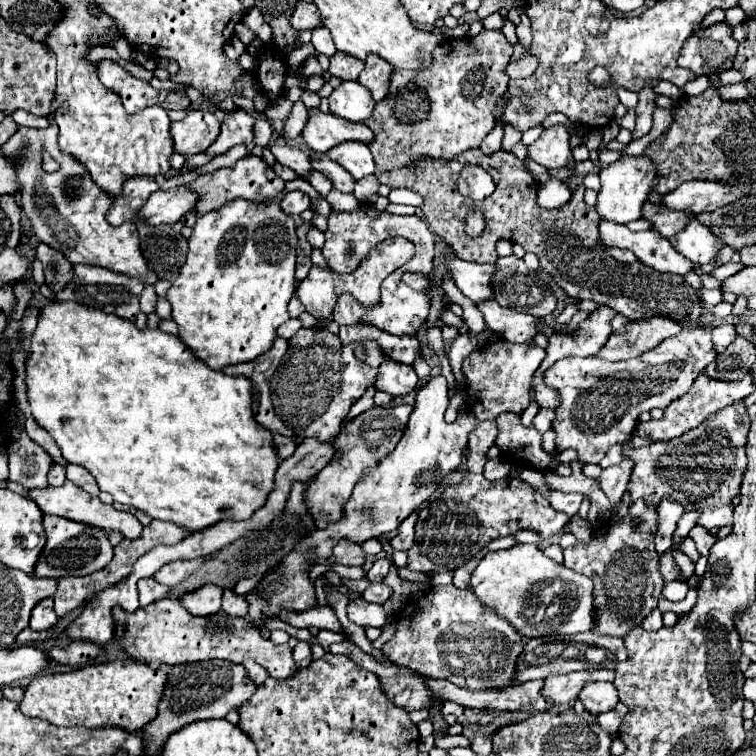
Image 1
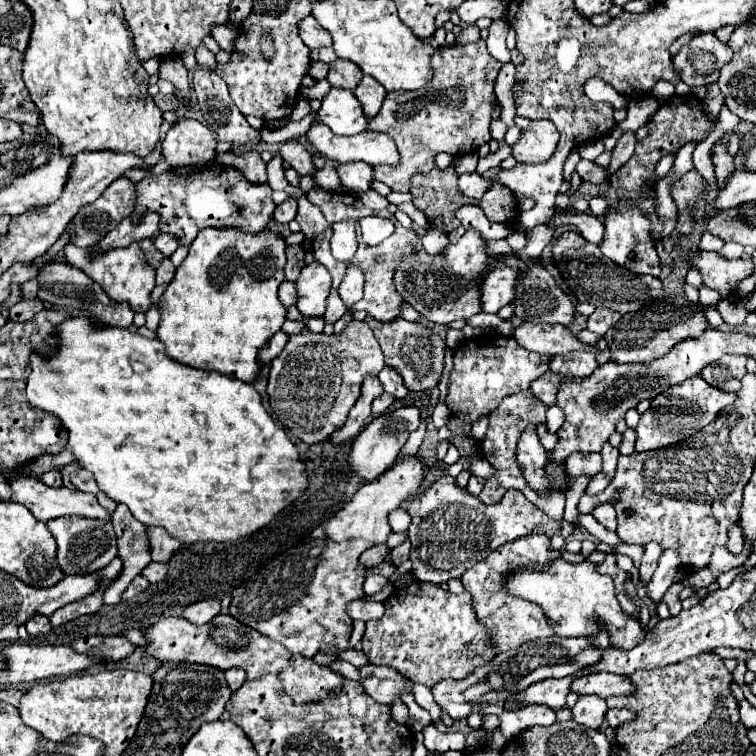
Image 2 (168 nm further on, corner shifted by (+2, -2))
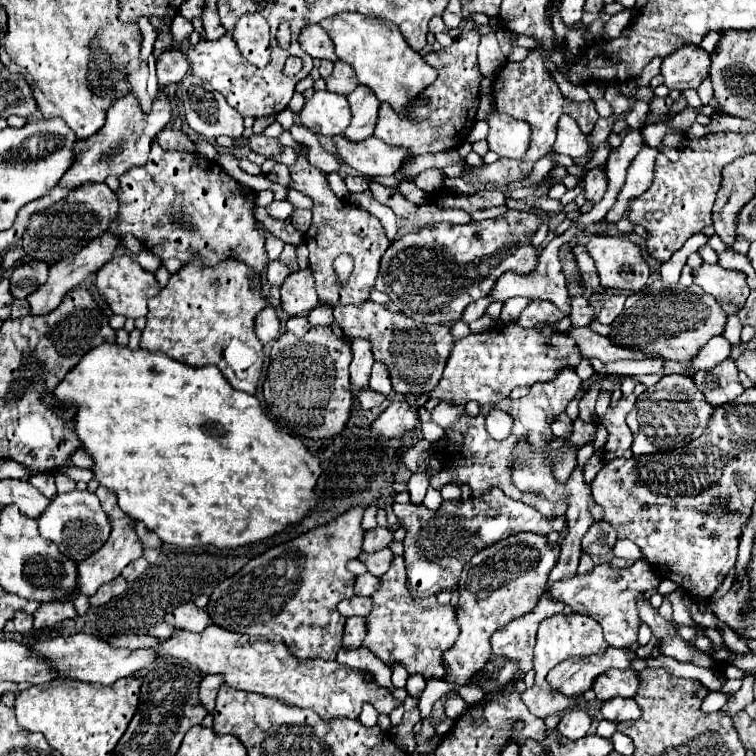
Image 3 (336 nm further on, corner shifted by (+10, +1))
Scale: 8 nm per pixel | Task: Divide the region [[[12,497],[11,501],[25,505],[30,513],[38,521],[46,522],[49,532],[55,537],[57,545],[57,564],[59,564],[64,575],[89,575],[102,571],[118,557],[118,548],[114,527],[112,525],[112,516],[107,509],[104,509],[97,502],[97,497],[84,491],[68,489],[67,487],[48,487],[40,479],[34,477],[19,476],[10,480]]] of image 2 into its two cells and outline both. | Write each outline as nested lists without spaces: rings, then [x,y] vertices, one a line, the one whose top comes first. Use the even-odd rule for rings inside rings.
[[[23,475],[10,480],[10,485],[13,490],[11,501],[25,505],[25,508],[29,509],[29,512],[33,513],[38,521],[48,522],[63,516],[78,516],[112,522],[112,516],[109,514],[109,511],[99,505],[97,497],[90,493],[68,489],[63,486],[56,488],[48,487],[40,479],[24,477]]]
[[[63,516],[46,522],[57,545],[57,564],[64,575],[89,575],[102,571],[118,557],[112,522],[78,516]]]

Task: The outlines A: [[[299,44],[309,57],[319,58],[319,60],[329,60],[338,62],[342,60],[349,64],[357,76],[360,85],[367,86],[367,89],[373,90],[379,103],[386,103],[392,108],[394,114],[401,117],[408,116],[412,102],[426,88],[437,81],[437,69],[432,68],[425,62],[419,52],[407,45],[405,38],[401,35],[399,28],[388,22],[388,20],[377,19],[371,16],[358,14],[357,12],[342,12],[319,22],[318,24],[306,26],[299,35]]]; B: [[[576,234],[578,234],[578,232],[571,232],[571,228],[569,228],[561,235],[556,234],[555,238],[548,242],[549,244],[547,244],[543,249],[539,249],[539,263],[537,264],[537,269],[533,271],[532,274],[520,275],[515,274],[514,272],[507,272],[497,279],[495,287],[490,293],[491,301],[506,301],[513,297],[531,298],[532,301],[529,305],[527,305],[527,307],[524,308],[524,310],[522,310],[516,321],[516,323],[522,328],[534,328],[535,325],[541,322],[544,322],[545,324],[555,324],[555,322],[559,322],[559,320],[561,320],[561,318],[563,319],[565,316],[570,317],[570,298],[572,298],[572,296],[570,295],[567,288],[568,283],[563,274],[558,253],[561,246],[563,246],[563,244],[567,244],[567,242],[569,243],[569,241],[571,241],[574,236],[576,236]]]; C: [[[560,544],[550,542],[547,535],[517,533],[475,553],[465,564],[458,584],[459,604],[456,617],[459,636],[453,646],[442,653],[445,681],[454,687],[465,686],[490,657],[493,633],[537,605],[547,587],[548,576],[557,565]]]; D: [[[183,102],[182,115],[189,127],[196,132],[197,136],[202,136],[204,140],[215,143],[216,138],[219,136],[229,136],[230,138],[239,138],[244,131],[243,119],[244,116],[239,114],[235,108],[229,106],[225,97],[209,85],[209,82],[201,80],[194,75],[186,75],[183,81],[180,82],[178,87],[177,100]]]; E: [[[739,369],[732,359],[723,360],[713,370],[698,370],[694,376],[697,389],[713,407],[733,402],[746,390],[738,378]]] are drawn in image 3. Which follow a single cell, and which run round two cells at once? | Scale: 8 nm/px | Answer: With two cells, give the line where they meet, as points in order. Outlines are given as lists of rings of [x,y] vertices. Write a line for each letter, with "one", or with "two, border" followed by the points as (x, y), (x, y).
A: two, border (319, 25), (330, 37), (334, 45), (334, 52), (339, 59)
B: two, border (532, 300), (539, 298), (550, 301), (563, 316)
C: one
D: one
E: one

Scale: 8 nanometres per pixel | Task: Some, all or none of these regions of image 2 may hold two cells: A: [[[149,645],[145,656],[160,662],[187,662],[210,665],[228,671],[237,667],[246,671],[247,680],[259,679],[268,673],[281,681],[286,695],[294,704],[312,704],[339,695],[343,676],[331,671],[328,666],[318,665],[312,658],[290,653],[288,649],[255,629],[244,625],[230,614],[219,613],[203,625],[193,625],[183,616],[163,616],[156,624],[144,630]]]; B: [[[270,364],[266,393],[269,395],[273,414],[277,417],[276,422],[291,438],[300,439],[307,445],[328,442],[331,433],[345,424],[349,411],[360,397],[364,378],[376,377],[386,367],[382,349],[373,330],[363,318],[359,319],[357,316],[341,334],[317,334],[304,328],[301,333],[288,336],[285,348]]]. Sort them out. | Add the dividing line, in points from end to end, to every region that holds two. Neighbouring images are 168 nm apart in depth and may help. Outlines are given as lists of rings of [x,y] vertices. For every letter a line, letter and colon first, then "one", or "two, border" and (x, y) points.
A: one
B: one

